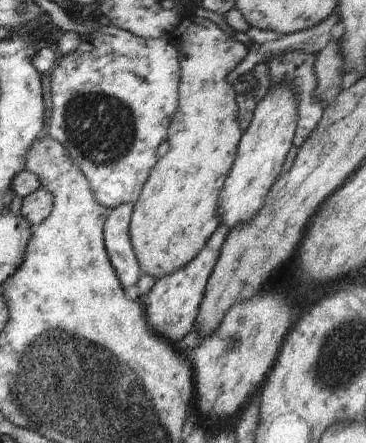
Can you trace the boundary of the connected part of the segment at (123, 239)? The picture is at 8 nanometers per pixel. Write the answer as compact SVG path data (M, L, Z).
M124 204L112 209L107 208L104 226L107 253L125 290L134 287L142 274L129 233L132 212L133 204Z

